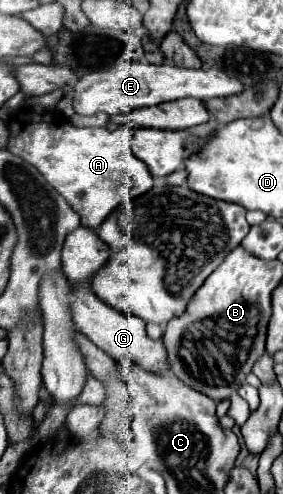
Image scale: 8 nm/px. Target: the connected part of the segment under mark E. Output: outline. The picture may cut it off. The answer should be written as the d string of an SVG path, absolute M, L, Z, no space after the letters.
M124 61L124 63L112 65L110 69L92 71L80 77L68 95L74 99L74 109L78 115L94 115L98 111L106 115L118 115L138 107L150 107L164 101L184 99L184 97L206 101L214 97L238 95L242 91L244 91L244 85L236 77L226 75L216 67L186 69L186 67L174 67L174 63L152 65L146 61Z

